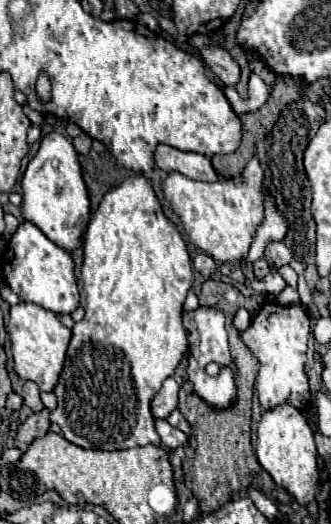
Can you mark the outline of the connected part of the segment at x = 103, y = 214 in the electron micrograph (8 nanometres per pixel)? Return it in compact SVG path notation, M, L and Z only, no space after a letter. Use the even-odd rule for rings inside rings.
M135 175L117 189L105 193L97 213L93 213L85 233L85 263L81 269L85 294L85 317L75 323L67 349L67 359L55 387L57 409L51 421L59 423L63 437L83 449L129 449L137 445L161 445L149 409L151 397L161 383L173 375L187 351L187 333L181 325L183 301L193 281L191 257L177 227L165 217L153 191L151 179Z

